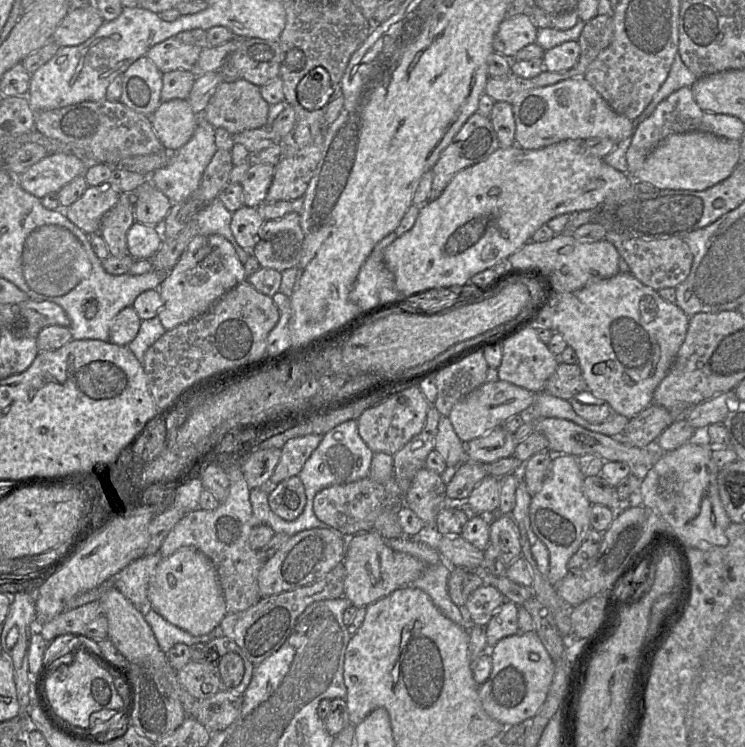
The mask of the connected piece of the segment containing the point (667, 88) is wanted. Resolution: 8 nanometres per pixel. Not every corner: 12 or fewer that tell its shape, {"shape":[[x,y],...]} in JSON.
{"shape":[[677,53],[667,79],[635,127],[649,117],[661,101],[682,87],[691,87],[697,77]]}

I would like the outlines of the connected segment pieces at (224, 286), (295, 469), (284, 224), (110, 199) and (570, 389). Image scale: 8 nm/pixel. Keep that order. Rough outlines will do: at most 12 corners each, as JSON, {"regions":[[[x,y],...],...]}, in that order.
{"regions":[[[196,235],[158,290],[166,331],[247,280],[222,235]],[[323,436],[288,440],[270,481],[297,476]],[[298,212],[266,220],[252,255],[262,268],[298,267]],[[109,181],[88,186],[63,214],[85,234],[99,233],[120,195]],[[559,363],[544,392],[564,400],[589,390],[578,364]]]}

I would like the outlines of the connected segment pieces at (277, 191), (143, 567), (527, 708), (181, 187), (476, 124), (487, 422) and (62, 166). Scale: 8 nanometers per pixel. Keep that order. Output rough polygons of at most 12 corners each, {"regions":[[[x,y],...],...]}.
{"regions":[[[325,133],[304,147],[283,138],[265,202],[304,196],[321,159]],[[158,551],[111,577],[140,611],[151,609],[148,586],[162,559]],[[535,631],[490,649],[479,687],[505,727],[532,720],[555,663]],[[200,117],[192,138],[149,175],[172,206],[198,188],[218,150]],[[472,114],[432,167],[427,202],[499,148],[490,118]],[[484,383],[451,409],[463,443],[525,414],[534,393]],[[52,153],[15,177],[41,199],[83,175],[78,154]]]}

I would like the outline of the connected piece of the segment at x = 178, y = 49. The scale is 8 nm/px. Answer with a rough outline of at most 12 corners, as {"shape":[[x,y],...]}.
{"shape":[[174,36],[146,56],[162,73],[192,71],[202,49]]}

